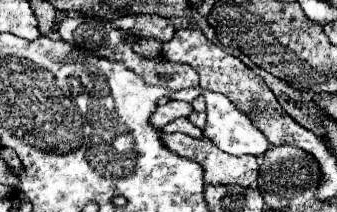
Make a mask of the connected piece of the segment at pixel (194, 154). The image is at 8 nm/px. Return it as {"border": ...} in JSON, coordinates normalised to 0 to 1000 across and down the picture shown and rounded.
{"border":[[[481,632],[487,679],[522,717],[528,736],[552,736],[564,755],[582,755],[605,792],[605,868],[712,868],[742,877],[766,840],[766,745],[760,736],[688,736],[659,717],[641,679],[623,679],[611,651],[564,651],[552,632]]]}

